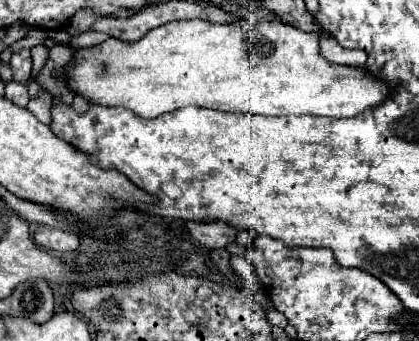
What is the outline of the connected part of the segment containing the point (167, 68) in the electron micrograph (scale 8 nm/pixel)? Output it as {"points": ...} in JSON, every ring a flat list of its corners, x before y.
{"points":[[175,20,169,24,163,24,151,32,147,32,141,40,137,42,121,42,115,38,105,40,101,46,95,48,81,48,77,50,77,62,75,66,65,72,63,76,67,78,69,86,73,88,73,92,79,92,87,98,87,102,99,102,99,104,109,104,109,106,123,106,127,110,133,110,135,114,139,114,141,118,155,118,161,116,165,112,171,112,175,108,183,108,189,104,195,106,203,106,203,108,215,108,221,112,247,112,247,114,261,114,261,116,285,116,285,114,311,114,311,116,329,116,329,118,353,118,359,116,361,112,365,112,367,108,375,108,379,104,383,104,395,90,383,82,381,78,375,78,373,72,367,72,365,68,353,68,353,66,341,66,341,64,333,64,329,62,321,50,319,50,319,32,303,32,297,30,293,26,287,26,281,20,271,20,271,22,233,22,233,24,211,24,205,20]]}

